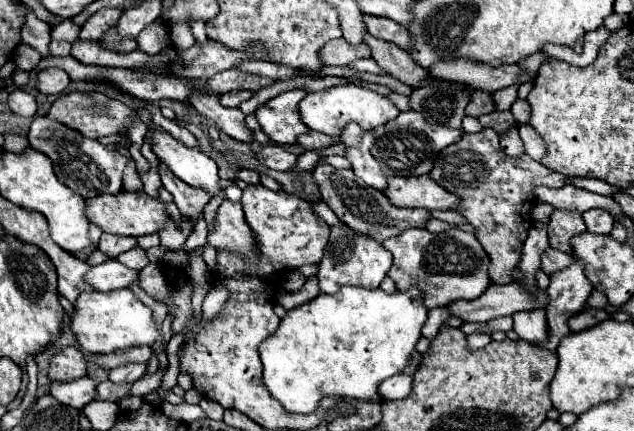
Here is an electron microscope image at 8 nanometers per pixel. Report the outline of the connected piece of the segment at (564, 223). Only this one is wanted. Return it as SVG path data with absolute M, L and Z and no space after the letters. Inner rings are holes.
M555 209L549 221L549 241L551 247L571 253L571 239L575 235L581 235L587 231L585 221L583 221L583 213L581 211L567 211L567 209ZM553 225L553 229L551 229Z

